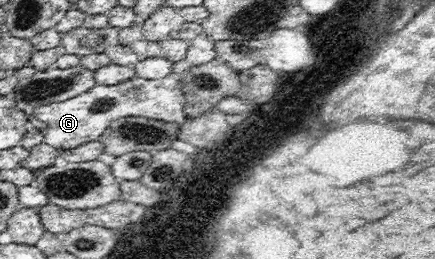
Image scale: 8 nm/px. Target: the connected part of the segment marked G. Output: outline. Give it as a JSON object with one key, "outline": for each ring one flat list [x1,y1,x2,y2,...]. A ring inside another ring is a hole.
{"outline":[[203,31,190,42,185,58,174,62,171,73,164,78,138,79,138,89,136,89,136,76,116,85,95,84,92,89,72,99,36,107,32,114,47,123,43,142,60,151,74,149,86,141,98,140,115,119,131,116,158,119,181,126,188,118,185,113,185,95,181,89,182,77,192,66,204,65,217,56,215,41]]}

